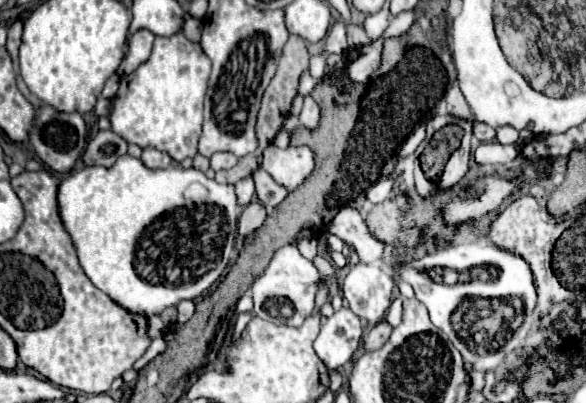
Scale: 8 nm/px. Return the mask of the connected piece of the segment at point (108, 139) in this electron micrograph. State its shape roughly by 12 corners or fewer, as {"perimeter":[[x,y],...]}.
{"perimeter":[[100,130],[84,148],[84,166],[114,166],[126,140]]}

